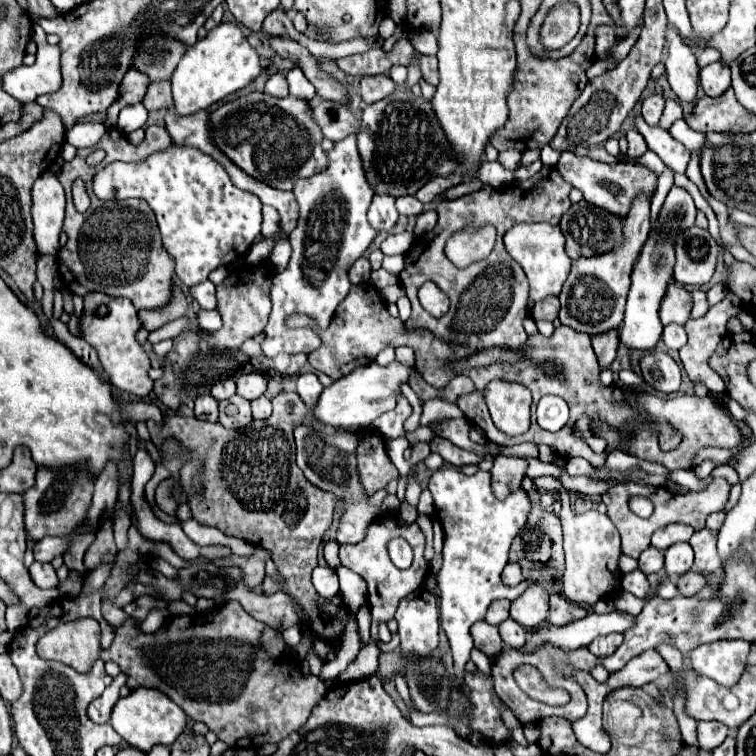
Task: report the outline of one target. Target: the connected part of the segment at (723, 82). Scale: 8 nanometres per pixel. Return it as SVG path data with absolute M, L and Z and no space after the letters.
M723 61L711 63L699 71L699 81L709 97L719 97L731 87L731 71Z

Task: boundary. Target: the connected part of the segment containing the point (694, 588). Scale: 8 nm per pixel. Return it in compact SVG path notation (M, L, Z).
M687 571L685 575L681 575L681 577L677 579L677 589L679 589L679 593L681 593L681 595L687 595L687 597L699 593L705 585L707 585L705 575L701 575L701 573L697 573L697 571Z

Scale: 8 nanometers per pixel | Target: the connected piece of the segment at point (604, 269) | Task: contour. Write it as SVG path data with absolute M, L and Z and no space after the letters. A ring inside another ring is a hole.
M639 195L623 223L623 243L615 247L615 251L607 251L607 255L593 255L587 259L573 261L571 273L567 277L567 283L563 285L563 291L559 295L561 299L561 311L559 321L563 325L573 327L575 331L583 331L589 335L597 335L603 331L609 331L611 327L619 327L623 323L623 311L625 311L625 299L631 285L629 273L639 257L639 251L649 235L649 205L651 201L645 195Z

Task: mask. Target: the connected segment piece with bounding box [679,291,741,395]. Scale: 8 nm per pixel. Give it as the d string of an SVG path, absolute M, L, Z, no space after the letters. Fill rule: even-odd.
M727 291L725 299L723 299L721 303L713 305L703 317L699 317L699 319L689 319L687 325L685 325L685 331L687 331L689 341L687 341L685 347L679 349L679 357L681 357L683 369L685 369L687 377L691 379L691 383L703 383L709 391L713 391L713 393L717 393L717 395L723 395L723 393L725 393L725 383L723 383L723 379L709 367L707 361L709 361L709 357L713 355L713 351L717 349L717 345L721 343L721 339L725 337L725 333L727 333L727 327L725 327L727 321L729 321L731 317L735 317L739 311L741 311L741 301L739 301L731 291Z

